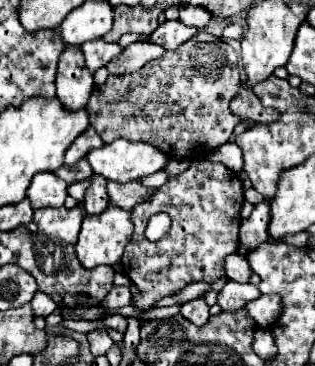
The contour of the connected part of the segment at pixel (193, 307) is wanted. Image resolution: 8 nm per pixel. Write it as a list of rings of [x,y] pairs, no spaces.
[[[203,298],[189,300],[181,306],[181,316],[187,318],[189,322],[193,322],[195,326],[203,326],[209,320],[209,306],[205,304]]]

